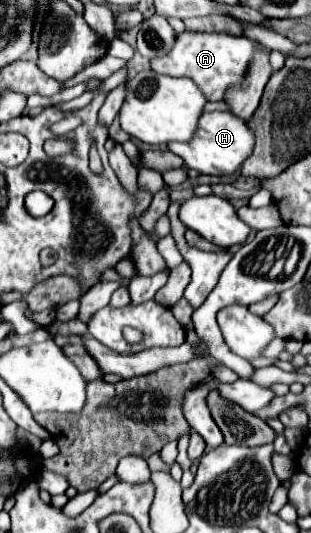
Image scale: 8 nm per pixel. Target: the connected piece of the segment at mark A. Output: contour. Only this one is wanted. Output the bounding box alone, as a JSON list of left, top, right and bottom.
[150,32,256,100]

